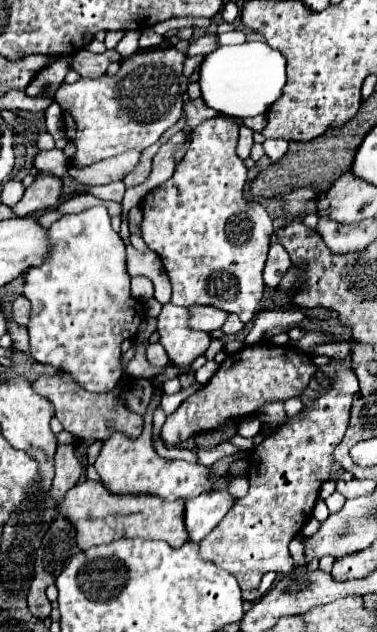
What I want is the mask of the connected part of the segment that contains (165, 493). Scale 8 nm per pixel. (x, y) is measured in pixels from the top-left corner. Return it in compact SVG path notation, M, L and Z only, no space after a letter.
M153 394L147 414L145 414L145 426L143 434L137 440L123 438L123 434L113 434L109 440L105 440L101 454L95 460L95 470L101 478L101 482L107 486L111 494L125 496L125 494L153 494L163 500L189 500L199 496L201 492L217 490L225 486L223 476L213 476L209 466L197 464L197 462L185 462L185 460L165 460L161 458L151 442L151 422L153 422L153 412L159 406L163 394Z

